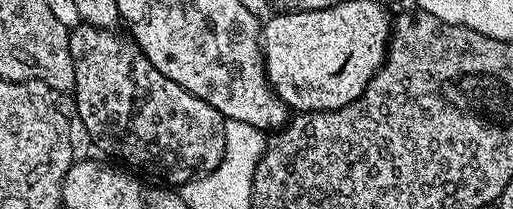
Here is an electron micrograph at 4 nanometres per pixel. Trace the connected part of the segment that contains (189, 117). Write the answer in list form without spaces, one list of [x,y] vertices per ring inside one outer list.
[[[78,25],[72,28],[69,36],[69,48],[75,65],[73,86],[79,117],[83,117],[83,125],[87,125],[92,133],[96,150],[110,151],[122,159],[122,164],[130,163],[125,164],[130,168],[142,167],[166,179],[161,181],[169,185],[184,185],[198,173],[213,171],[225,156],[225,119],[210,103],[187,93],[187,89],[163,77],[163,73],[151,65],[132,38],[124,34],[112,35],[111,31],[97,25]]]

